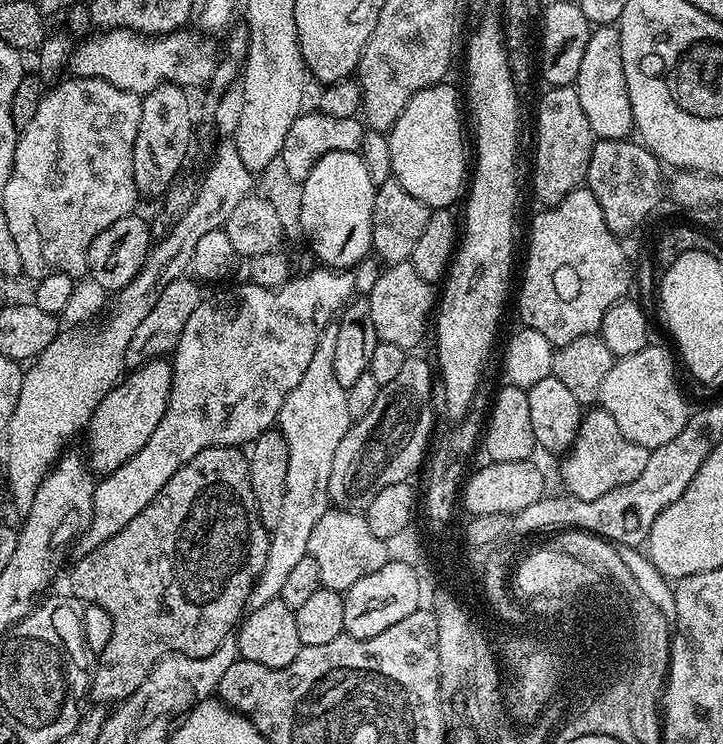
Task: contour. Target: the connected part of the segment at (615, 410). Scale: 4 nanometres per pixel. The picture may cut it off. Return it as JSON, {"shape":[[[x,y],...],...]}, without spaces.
{"shape":[[[650,342],[638,354],[621,356],[615,361],[610,374],[602,382],[598,396],[604,399],[603,407],[618,422],[622,434],[636,444],[649,450],[660,447],[672,439],[681,439],[684,436],[684,427],[688,424],[688,404],[676,385],[676,376],[672,373],[672,356],[656,342]]]}

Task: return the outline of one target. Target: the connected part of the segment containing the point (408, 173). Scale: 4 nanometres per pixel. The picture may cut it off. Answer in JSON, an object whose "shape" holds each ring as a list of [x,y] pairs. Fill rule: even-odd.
{"shape":[[[448,82],[418,90],[418,94],[414,94],[410,102],[406,102],[406,110],[402,110],[398,122],[388,136],[394,179],[406,186],[406,190],[410,190],[414,198],[418,198],[432,210],[455,205],[459,196],[461,199],[462,189],[466,184],[460,108],[462,112],[461,97],[460,100],[456,97],[455,90]]]}

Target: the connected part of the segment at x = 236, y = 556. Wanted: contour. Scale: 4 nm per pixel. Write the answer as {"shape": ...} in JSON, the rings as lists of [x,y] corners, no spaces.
{"shape":[[[239,447],[207,448],[202,450],[202,454],[190,458],[190,462],[186,462],[186,466],[182,466],[178,474],[170,478],[170,482],[166,482],[164,489],[154,497],[150,506],[146,506],[146,510],[142,510],[142,514],[138,514],[138,518],[130,518],[130,522],[126,522],[126,526],[122,526],[118,534],[114,534],[106,542],[99,544],[92,552],[83,553],[79,557],[81,560],[73,566],[71,595],[85,605],[102,606],[102,610],[112,615],[114,622],[114,634],[106,650],[99,653],[100,665],[97,668],[95,665],[90,676],[90,693],[92,692],[93,698],[96,699],[93,701],[97,705],[113,706],[112,704],[118,703],[119,700],[130,699],[144,683],[145,685],[149,683],[148,675],[150,677],[153,675],[158,661],[163,660],[169,652],[185,652],[187,656],[208,656],[214,650],[218,650],[218,646],[226,643],[231,637],[228,635],[231,632],[233,635],[234,627],[241,623],[245,615],[244,608],[249,607],[248,596],[252,593],[256,580],[259,579],[266,566],[270,528],[269,525],[268,528],[264,525],[264,520],[260,517],[260,508],[256,505],[259,504],[258,498],[252,489],[252,477],[248,475],[249,457],[245,453],[243,456],[240,452],[243,451]]]}

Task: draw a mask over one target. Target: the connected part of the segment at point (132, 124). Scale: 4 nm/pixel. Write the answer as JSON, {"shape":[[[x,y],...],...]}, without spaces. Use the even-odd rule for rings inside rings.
{"shape":[[[85,76],[61,79],[59,83],[45,91],[42,102],[38,106],[38,114],[34,114],[30,126],[26,126],[19,133],[14,162],[12,163],[12,173],[6,182],[6,190],[2,194],[2,200],[4,200],[2,210],[6,214],[8,229],[12,235],[14,246],[18,250],[20,266],[25,277],[28,275],[39,278],[47,276],[49,272],[61,272],[73,278],[87,277],[90,242],[94,242],[94,238],[98,238],[98,234],[102,234],[102,230],[106,230],[106,226],[118,222],[118,218],[133,215],[135,208],[132,207],[135,206],[136,200],[138,201],[136,183],[134,182],[134,142],[138,138],[138,126],[142,118],[140,102],[141,97],[139,95],[130,94],[105,80],[86,78]]]}

